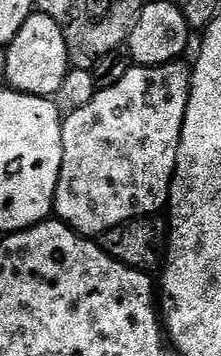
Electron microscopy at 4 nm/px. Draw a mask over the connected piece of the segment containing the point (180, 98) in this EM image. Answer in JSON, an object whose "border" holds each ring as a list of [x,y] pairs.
{"border":[[[177,61],[167,63],[161,67],[142,67],[133,66],[124,77],[113,87],[105,86],[103,89],[97,90],[96,95],[90,101],[90,105],[86,105],[82,109],[71,112],[64,119],[64,164],[62,165],[62,173],[60,174],[60,184],[56,190],[56,202],[54,204],[55,218],[60,222],[68,224],[82,235],[89,237],[102,237],[110,229],[114,229],[123,223],[129,223],[132,219],[141,217],[152,217],[169,206],[172,197],[172,180],[176,178],[176,173],[180,165],[180,142],[182,141],[182,133],[184,132],[184,122],[186,121],[186,113],[188,112],[188,102],[192,96],[192,72],[191,66],[187,67],[187,62]]]}

